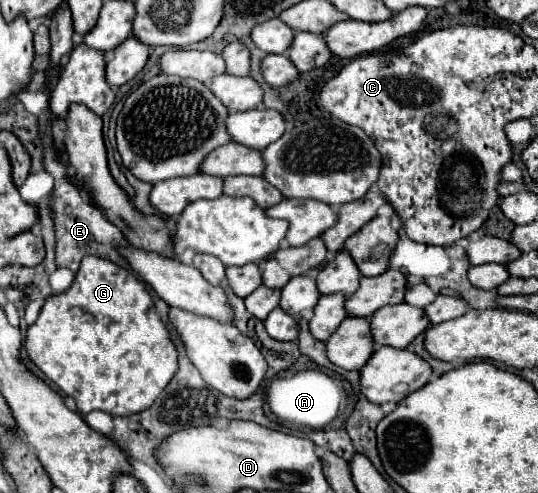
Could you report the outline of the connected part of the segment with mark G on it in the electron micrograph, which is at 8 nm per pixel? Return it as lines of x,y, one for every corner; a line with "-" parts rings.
85,256
75,280
61,296
51,296
41,308
39,318
27,330
27,358
67,396
77,400
77,408
87,414
93,410
111,416
131,416
153,404
169,380
177,372
177,350
169,340
169,332
153,310
153,300
145,284
133,272
109,264
97,256

